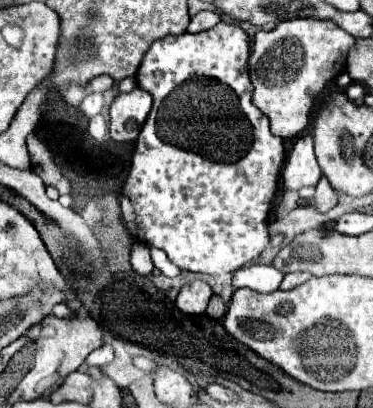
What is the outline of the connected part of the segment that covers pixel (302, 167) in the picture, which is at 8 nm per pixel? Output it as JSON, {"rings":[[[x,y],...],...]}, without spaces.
{"rings":[[[311,135],[299,137],[299,141],[293,145],[285,161],[283,185],[285,189],[297,191],[305,185],[317,185],[319,177],[321,177],[321,167],[313,153],[313,139]]]}

